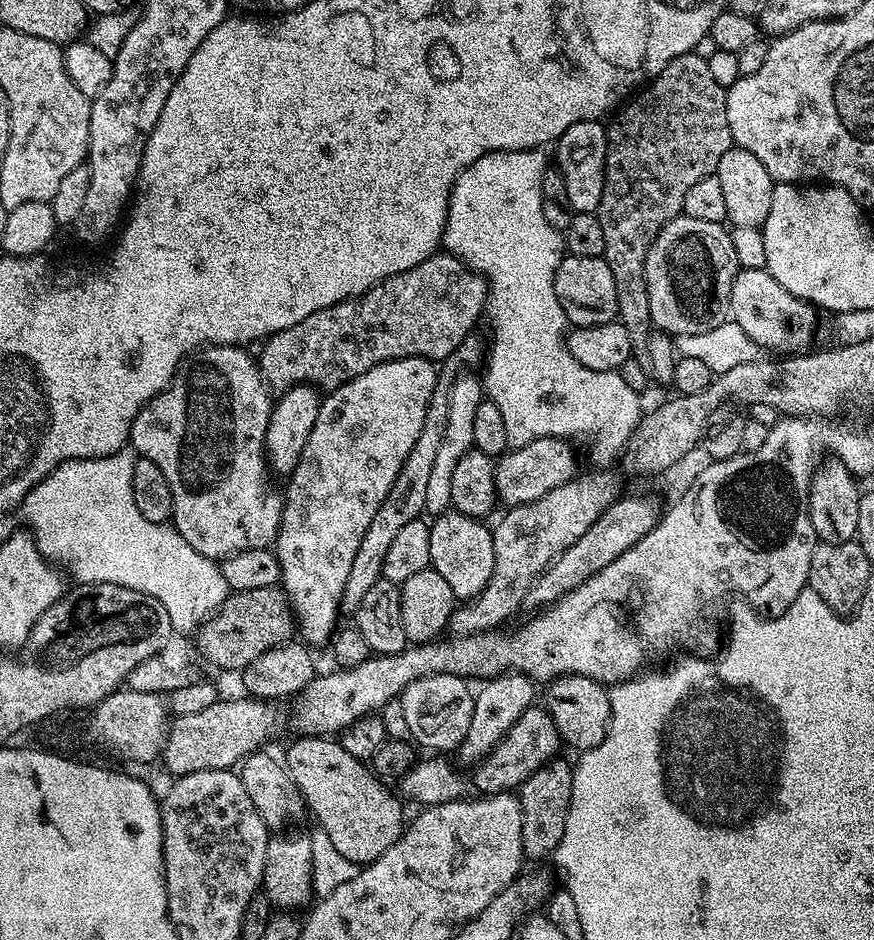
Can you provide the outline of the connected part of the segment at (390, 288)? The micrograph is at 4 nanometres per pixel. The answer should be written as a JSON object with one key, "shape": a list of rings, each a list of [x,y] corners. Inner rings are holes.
{"shape":[[[437,254],[431,256],[429,260],[423,260],[418,266],[414,266],[402,274],[387,276],[384,280],[379,280],[374,287],[362,294],[349,296],[347,300],[338,302],[326,310],[318,310],[314,314],[310,314],[310,318],[302,318],[302,322],[298,322],[298,326],[290,326],[286,330],[275,332],[274,335],[267,337],[263,341],[262,347],[264,349],[260,352],[260,364],[258,364],[258,370],[264,375],[264,383],[268,385],[269,389],[275,390],[277,393],[282,393],[287,388],[292,388],[296,384],[310,384],[317,390],[331,390],[342,386],[346,382],[350,382],[354,378],[358,378],[358,374],[366,374],[366,370],[370,370],[376,364],[381,364],[387,360],[401,360],[407,356],[421,356],[433,362],[441,362],[440,360],[447,361],[452,353],[455,352],[456,347],[467,336],[473,335],[475,328],[472,327],[479,322],[480,316],[482,320],[488,303],[488,281],[483,276],[471,270],[452,272],[452,264],[454,265],[454,260],[451,255]]]}

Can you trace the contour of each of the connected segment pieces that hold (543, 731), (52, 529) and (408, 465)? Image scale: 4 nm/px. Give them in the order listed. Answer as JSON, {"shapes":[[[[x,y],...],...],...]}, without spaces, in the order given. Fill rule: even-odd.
{"shapes":[[[[533,706],[506,730],[506,734],[494,746],[494,750],[483,760],[479,761],[471,769],[472,776],[468,772],[456,772],[454,765],[440,754],[429,755],[429,760],[417,759],[415,766],[409,770],[405,776],[399,777],[398,792],[401,797],[413,800],[419,806],[431,806],[433,804],[445,804],[451,800],[459,800],[467,797],[472,788],[472,784],[477,788],[477,793],[491,794],[493,792],[512,792],[519,789],[521,784],[534,774],[548,760],[557,759],[556,752],[562,748],[562,741],[558,730],[554,726],[554,718],[550,718],[548,709],[543,706]]],[[[125,446],[114,454],[93,460],[67,460],[59,464],[42,482],[38,482],[26,494],[22,505],[24,520],[29,524],[32,541],[38,546],[44,559],[56,566],[72,571],[77,585],[117,584],[130,590],[150,594],[170,614],[173,633],[195,633],[196,629],[209,620],[223,606],[230,595],[228,583],[222,578],[219,563],[198,554],[182,534],[171,523],[148,522],[134,504],[132,475],[138,453],[135,448]]],[[[438,390],[432,395],[428,406],[426,422],[422,426],[422,434],[418,434],[418,442],[414,442],[414,450],[406,454],[406,462],[402,462],[402,470],[398,470],[398,478],[394,486],[390,486],[390,494],[386,494],[386,502],[378,506],[378,514],[370,518],[370,526],[362,538],[362,546],[358,546],[358,554],[354,554],[354,563],[350,566],[350,578],[346,578],[346,586],[342,590],[340,610],[344,614],[354,614],[362,602],[362,597],[369,592],[384,574],[384,562],[394,537],[409,522],[421,519],[426,502],[426,486],[430,479],[430,470],[434,466],[434,458],[438,455],[438,445],[442,443],[442,434],[446,430],[446,410],[448,409],[448,393]]]]}

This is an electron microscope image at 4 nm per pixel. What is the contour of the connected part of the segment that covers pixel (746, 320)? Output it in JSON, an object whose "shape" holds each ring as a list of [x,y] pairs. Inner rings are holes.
{"shape":[[[740,268],[730,286],[728,311],[731,319],[756,343],[760,350],[773,348],[776,354],[796,354],[816,332],[817,309],[802,298],[790,294],[767,270]]]}

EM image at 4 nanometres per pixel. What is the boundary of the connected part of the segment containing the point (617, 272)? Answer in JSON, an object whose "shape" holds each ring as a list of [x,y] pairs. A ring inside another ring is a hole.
{"shape":[[[699,51],[687,52],[671,60],[654,79],[647,81],[606,124],[608,145],[606,146],[602,202],[598,209],[602,222],[602,234],[606,237],[603,258],[610,266],[610,274],[614,274],[614,290],[618,290],[618,310],[616,311],[618,323],[626,326],[626,334],[630,334],[630,342],[636,350],[645,347],[648,336],[654,331],[650,318],[650,300],[646,294],[644,267],[646,254],[656,240],[656,233],[663,230],[675,216],[683,213],[686,190],[690,190],[690,186],[694,186],[694,182],[698,182],[701,178],[713,175],[718,162],[722,162],[722,154],[726,154],[726,150],[734,147],[730,134],[730,122],[726,122],[727,91],[722,86],[718,86],[718,82],[714,82],[707,59],[700,55]]]}

